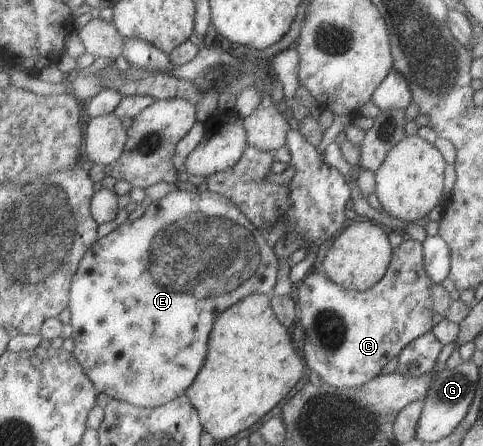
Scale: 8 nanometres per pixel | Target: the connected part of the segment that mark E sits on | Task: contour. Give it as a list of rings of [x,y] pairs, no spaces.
[[[174,189],[161,199],[153,199],[144,215],[139,219],[118,225],[114,231],[98,239],[95,246],[87,252],[79,264],[79,270],[76,271],[71,284],[71,302],[68,309],[71,314],[74,355],[83,365],[92,382],[96,384],[99,392],[105,393],[111,399],[128,401],[144,408],[161,407],[183,395],[195,382],[204,363],[207,362],[211,332],[215,327],[216,319],[227,308],[231,308],[248,295],[262,293],[269,297],[273,296],[276,282],[278,282],[278,272],[280,272],[280,260],[276,257],[274,248],[268,246],[270,244],[266,242],[266,236],[235,202],[223,194],[210,190],[188,192]]]

